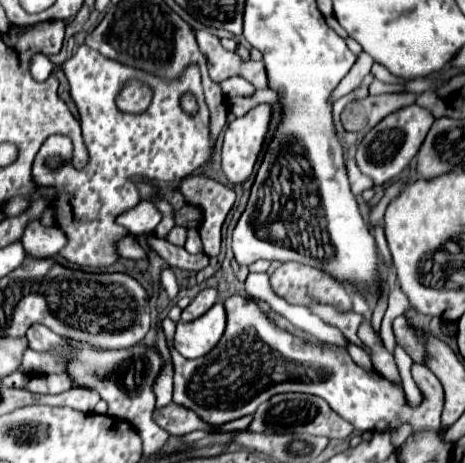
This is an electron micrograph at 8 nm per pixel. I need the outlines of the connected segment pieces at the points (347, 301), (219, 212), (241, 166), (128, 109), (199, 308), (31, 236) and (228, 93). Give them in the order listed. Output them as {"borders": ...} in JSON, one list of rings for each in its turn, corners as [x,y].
{"borders":[[[[282,263],[272,275],[270,275],[270,285],[274,293],[282,299],[286,299],[292,305],[310,305],[310,301],[320,301],[334,305],[338,311],[352,311],[352,295],[350,291],[342,289],[338,281],[334,281],[330,275],[310,269],[308,265],[298,265],[298,263]]],[[[192,177],[182,181],[182,193],[186,203],[202,209],[204,217],[200,223],[200,237],[204,253],[208,257],[216,257],[220,253],[220,229],[236,199],[234,191],[214,179]]],[[[258,105],[248,115],[232,121],[222,145],[222,171],[232,183],[250,177],[270,123],[270,105]]],[[[130,79],[116,97],[116,107],[122,113],[144,113],[152,101],[152,89],[136,79]]],[[[204,289],[204,291],[200,291],[200,293],[192,299],[192,303],[182,311],[180,321],[194,321],[194,319],[198,319],[200,315],[204,315],[204,313],[214,305],[216,297],[218,297],[216,289]]],[[[40,221],[30,223],[22,244],[24,250],[36,258],[52,258],[66,244],[66,236],[58,227],[44,227]]],[[[230,77],[224,83],[220,83],[224,96],[232,98],[235,96],[251,96],[254,93],[254,87],[244,79],[244,77]]]]}

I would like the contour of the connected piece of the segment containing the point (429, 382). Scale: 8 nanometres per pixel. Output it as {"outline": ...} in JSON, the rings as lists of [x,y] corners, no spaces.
{"outline":[[[232,295],[224,301],[226,309],[226,331],[218,345],[206,355],[196,361],[188,361],[180,355],[174,357],[174,403],[194,411],[206,425],[222,425],[226,421],[252,415],[254,409],[262,403],[268,401],[272,395],[294,391],[294,393],[308,393],[326,399],[326,403],[348,423],[354,425],[356,431],[394,431],[402,423],[412,423],[414,429],[440,429],[440,413],[442,413],[442,401],[444,401],[444,391],[438,381],[438,377],[426,367],[426,365],[412,365],[412,377],[422,391],[422,405],[420,407],[410,407],[404,391],[386,381],[384,377],[372,377],[368,371],[358,367],[346,349],[328,345],[328,347],[318,347],[300,341],[298,337],[278,329],[266,315],[264,311],[250,299]]]}

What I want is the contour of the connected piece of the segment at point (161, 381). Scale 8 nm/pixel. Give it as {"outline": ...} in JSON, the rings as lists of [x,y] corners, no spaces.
{"outline":[[[164,365],[156,379],[156,407],[172,403],[172,365]]]}

